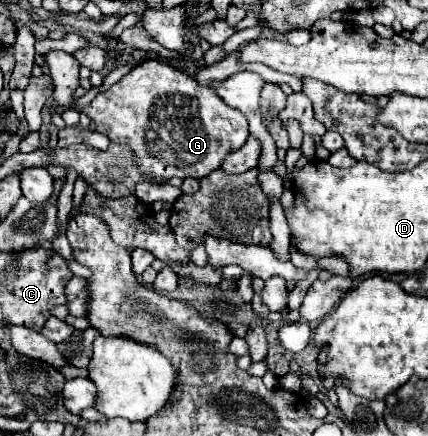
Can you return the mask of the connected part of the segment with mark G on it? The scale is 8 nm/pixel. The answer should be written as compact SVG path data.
M144 60L144 62L140 62L140 64L138 64L136 68L132 68L126 76L122 76L120 82L112 84L108 90L100 92L100 94L98 94L88 106L82 108L82 112L84 112L84 114L96 124L96 130L98 130L100 134L104 134L104 136L110 138L110 142L116 142L116 144L128 146L128 148L134 152L134 156L136 156L136 158L134 158L134 164L138 166L140 174L146 176L146 178L150 178L152 182L168 180L168 178L172 178L172 176L178 176L178 178L182 178L182 180L184 180L184 178L196 178L196 180L202 180L206 174L210 174L212 170L220 168L220 164L222 164L222 160L226 158L226 154L232 152L232 150L238 150L238 148L248 140L248 136L250 136L250 134L248 134L248 120L244 118L242 112L238 112L238 110L230 108L228 104L224 104L224 100L222 100L212 88L198 84L198 82L196 82L192 76L188 76L186 72L174 68L174 66L166 64L166 62L158 62L158 60Z

